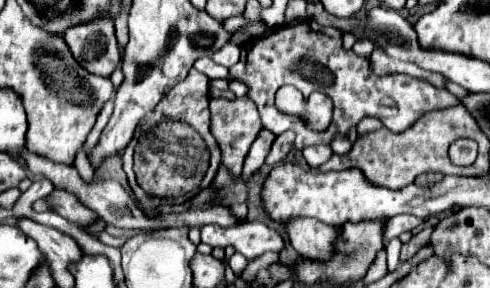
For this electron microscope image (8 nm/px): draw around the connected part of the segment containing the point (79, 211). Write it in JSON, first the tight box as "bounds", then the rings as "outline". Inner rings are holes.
{"bounds":[46,189,96,227],"outline":[[[54,189],[50,195],[46,195],[46,203],[54,213],[62,215],[68,221],[76,221],[82,227],[96,221],[96,213],[78,203],[78,199],[72,193],[66,193],[66,189]]]}

